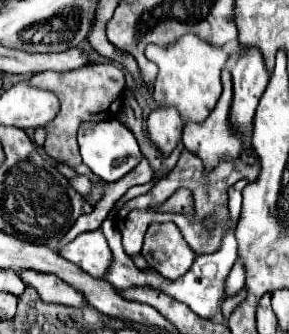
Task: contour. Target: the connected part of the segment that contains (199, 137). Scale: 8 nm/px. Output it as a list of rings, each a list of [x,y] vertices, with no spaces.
[[[229,70],[221,72],[221,80],[223,80],[223,94],[217,102],[217,106],[211,110],[211,114],[207,116],[207,120],[203,122],[187,122],[183,128],[183,144],[189,152],[197,154],[205,168],[211,170],[221,158],[237,158],[245,148],[243,148],[243,140],[241,134],[237,130],[233,130],[231,122],[229,122],[229,110],[231,110],[231,102],[233,102],[233,82],[231,82],[231,74]]]

